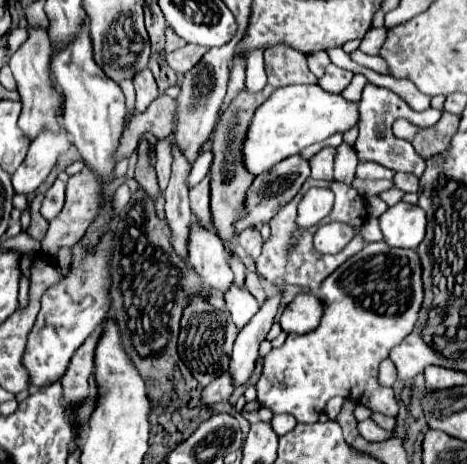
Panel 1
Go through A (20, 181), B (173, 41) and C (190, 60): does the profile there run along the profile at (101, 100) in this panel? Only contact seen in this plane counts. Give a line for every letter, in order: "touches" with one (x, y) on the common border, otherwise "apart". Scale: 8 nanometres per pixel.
A: touches (68, 135)
B: apart
C: apart

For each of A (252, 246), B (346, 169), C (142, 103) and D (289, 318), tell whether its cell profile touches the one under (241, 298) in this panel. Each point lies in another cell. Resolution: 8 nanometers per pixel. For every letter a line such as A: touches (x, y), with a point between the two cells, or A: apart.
A: apart
B: apart
C: apart
D: apart

